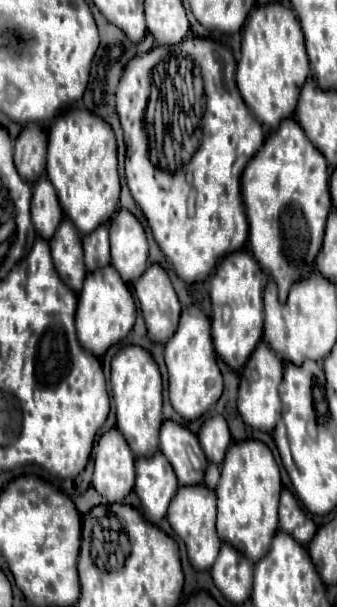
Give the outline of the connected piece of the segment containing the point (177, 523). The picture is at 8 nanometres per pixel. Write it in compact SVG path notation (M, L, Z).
M195 484L195 486L179 486L177 494L173 496L167 512L167 520L173 528L173 532L185 542L189 560L193 568L197 570L209 570L213 566L213 560L217 558L221 540L215 530L215 506L217 506L217 496L211 488L205 484Z

